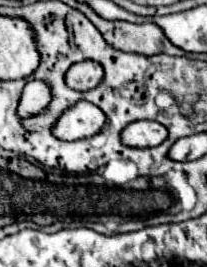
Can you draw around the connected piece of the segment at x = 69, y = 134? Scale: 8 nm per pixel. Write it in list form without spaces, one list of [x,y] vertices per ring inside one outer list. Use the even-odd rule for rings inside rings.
[[[77,101],[51,127],[51,133],[63,141],[77,141],[83,137],[93,137],[105,125],[103,111],[89,101]]]

